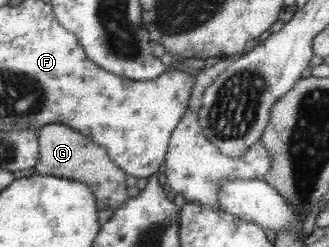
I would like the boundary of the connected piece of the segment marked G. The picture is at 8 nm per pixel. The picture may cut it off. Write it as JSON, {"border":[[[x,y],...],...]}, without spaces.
{"border":[[[59,123],[42,126],[37,132],[40,134],[40,162],[35,166],[37,173],[84,182],[96,195],[99,210],[114,212],[126,204],[125,200],[129,198],[126,172],[109,159],[105,147],[97,146],[89,135]]]}

